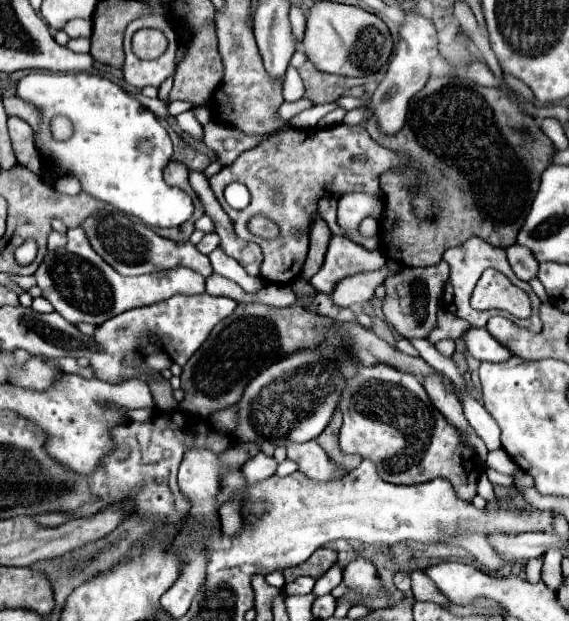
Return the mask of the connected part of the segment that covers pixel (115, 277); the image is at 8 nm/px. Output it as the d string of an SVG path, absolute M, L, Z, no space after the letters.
M82 227L68 229L66 249L58 249L46 255L36 269L36 285L42 289L42 295L54 305L54 309L68 319L70 323L92 323L102 325L106 319L124 313L134 307L152 305L164 301L172 295L200 295L204 293L204 277L188 267L176 267L160 273L124 277L116 273L88 243Z

